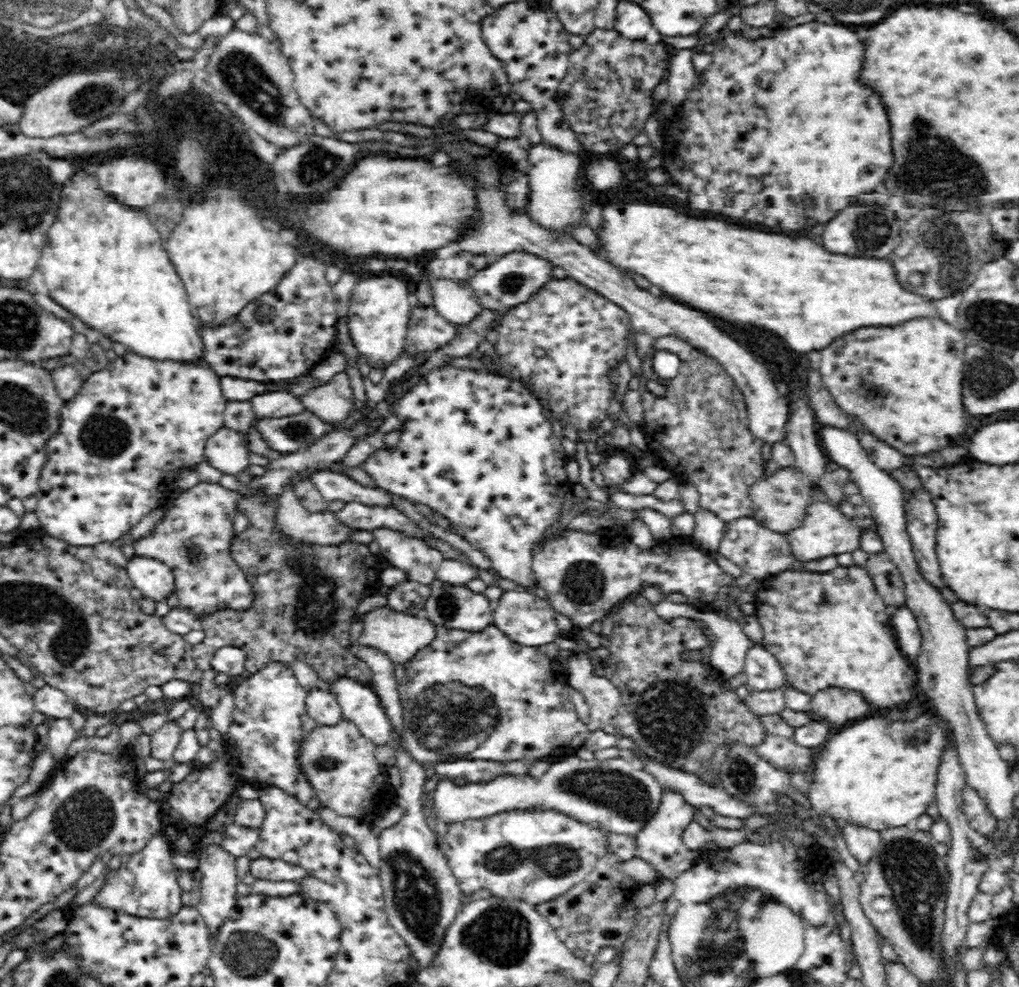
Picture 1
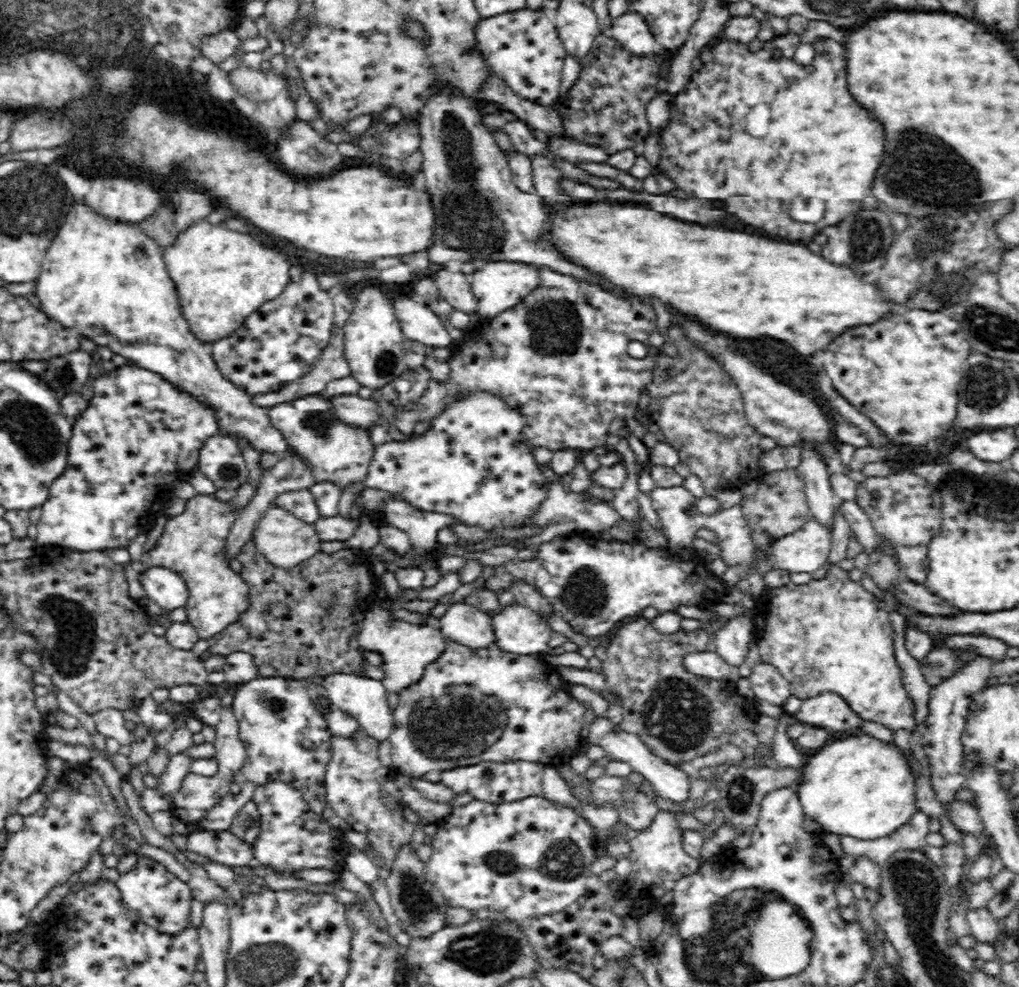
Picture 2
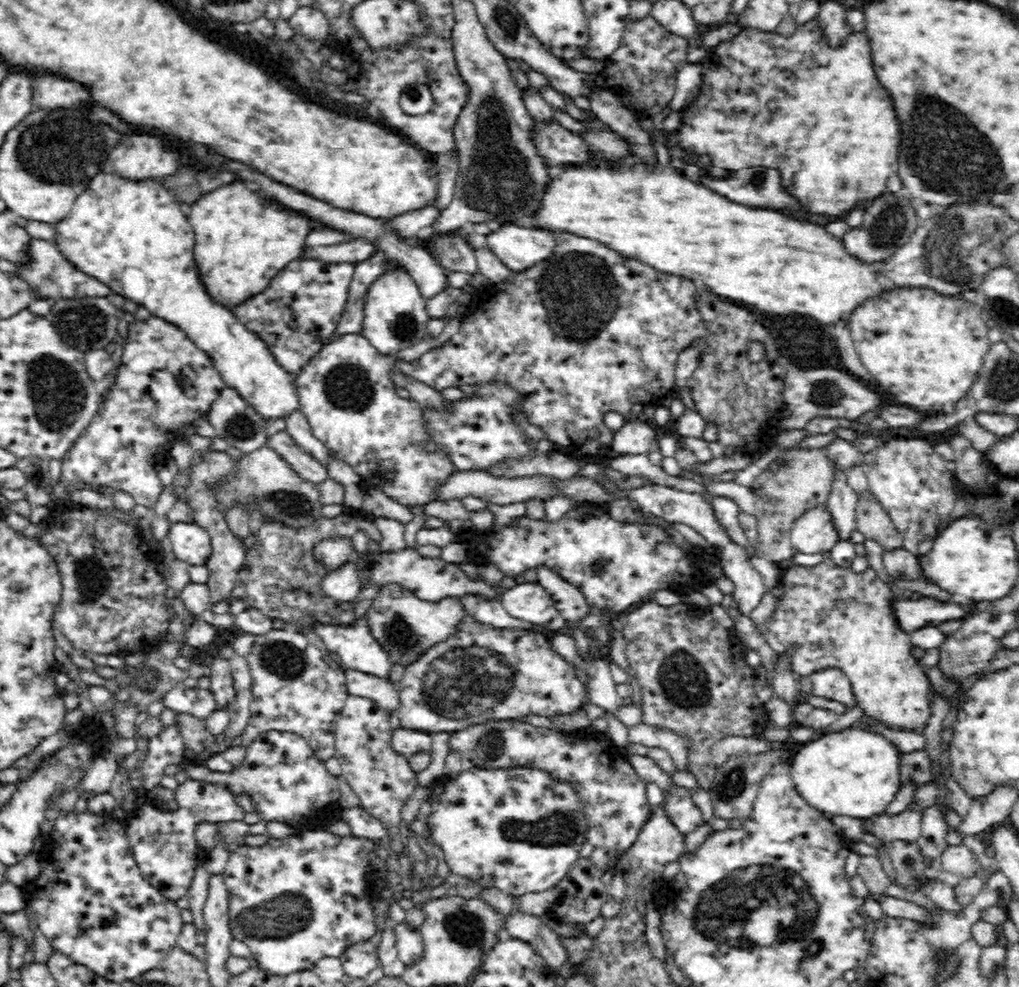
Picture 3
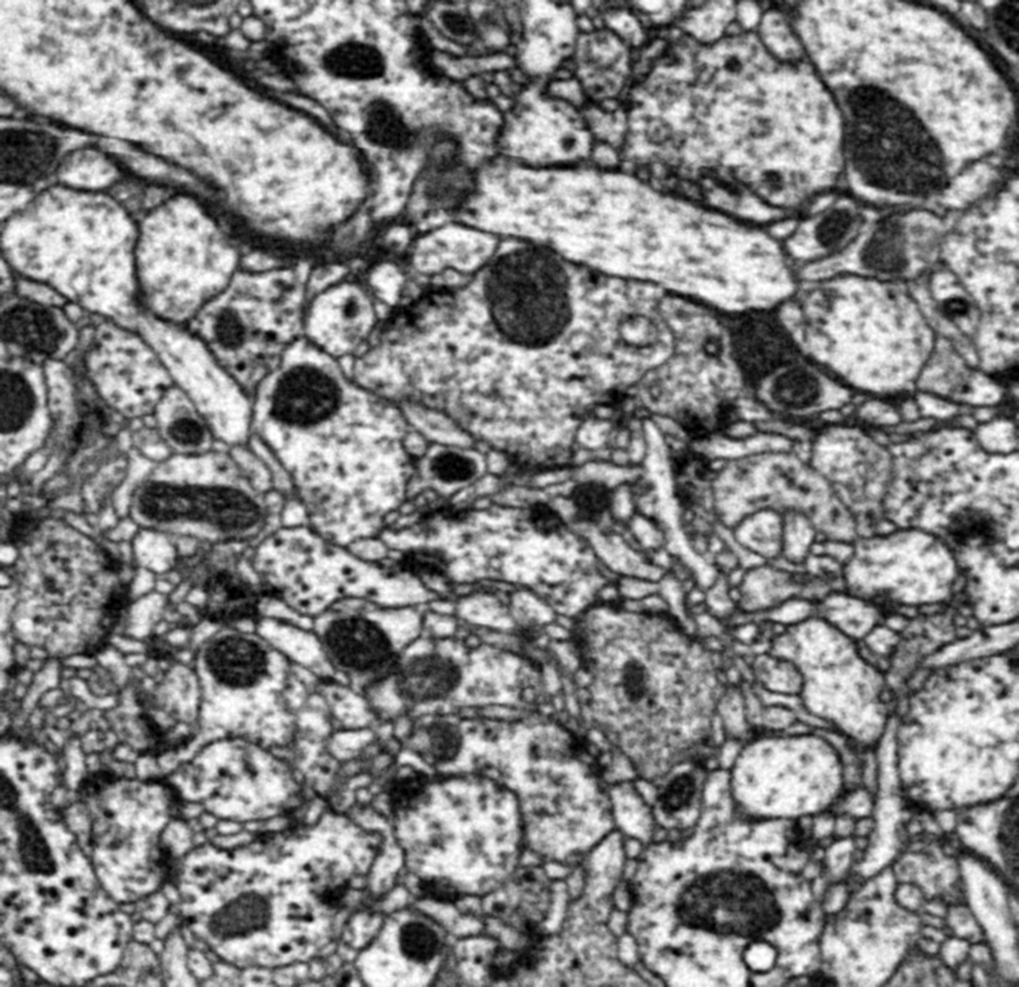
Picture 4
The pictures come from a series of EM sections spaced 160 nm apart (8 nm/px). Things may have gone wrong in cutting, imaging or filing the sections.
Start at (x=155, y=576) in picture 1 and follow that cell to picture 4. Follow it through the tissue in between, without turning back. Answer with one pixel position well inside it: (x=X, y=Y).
(x=153, y=551)

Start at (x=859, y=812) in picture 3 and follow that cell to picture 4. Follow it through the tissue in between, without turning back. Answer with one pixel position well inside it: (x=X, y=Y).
(x=796, y=776)

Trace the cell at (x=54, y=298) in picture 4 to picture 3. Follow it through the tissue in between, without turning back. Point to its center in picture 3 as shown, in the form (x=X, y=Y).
(x=47, y=275)

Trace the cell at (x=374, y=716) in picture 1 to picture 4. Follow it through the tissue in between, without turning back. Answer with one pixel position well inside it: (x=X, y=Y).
(x=303, y=647)

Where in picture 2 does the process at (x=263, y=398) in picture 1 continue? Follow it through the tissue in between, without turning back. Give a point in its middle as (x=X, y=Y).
(x=341, y=453)

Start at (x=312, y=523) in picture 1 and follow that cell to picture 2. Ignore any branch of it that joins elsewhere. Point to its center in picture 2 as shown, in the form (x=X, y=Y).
(x=286, y=541)

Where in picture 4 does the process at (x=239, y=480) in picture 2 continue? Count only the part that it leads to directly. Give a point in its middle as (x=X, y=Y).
(x=178, y=423)

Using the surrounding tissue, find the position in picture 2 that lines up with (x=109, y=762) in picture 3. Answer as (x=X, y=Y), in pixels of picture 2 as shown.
(x=107, y=821)

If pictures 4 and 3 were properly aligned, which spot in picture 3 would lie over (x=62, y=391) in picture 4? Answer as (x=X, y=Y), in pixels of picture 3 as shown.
(x=111, y=395)

